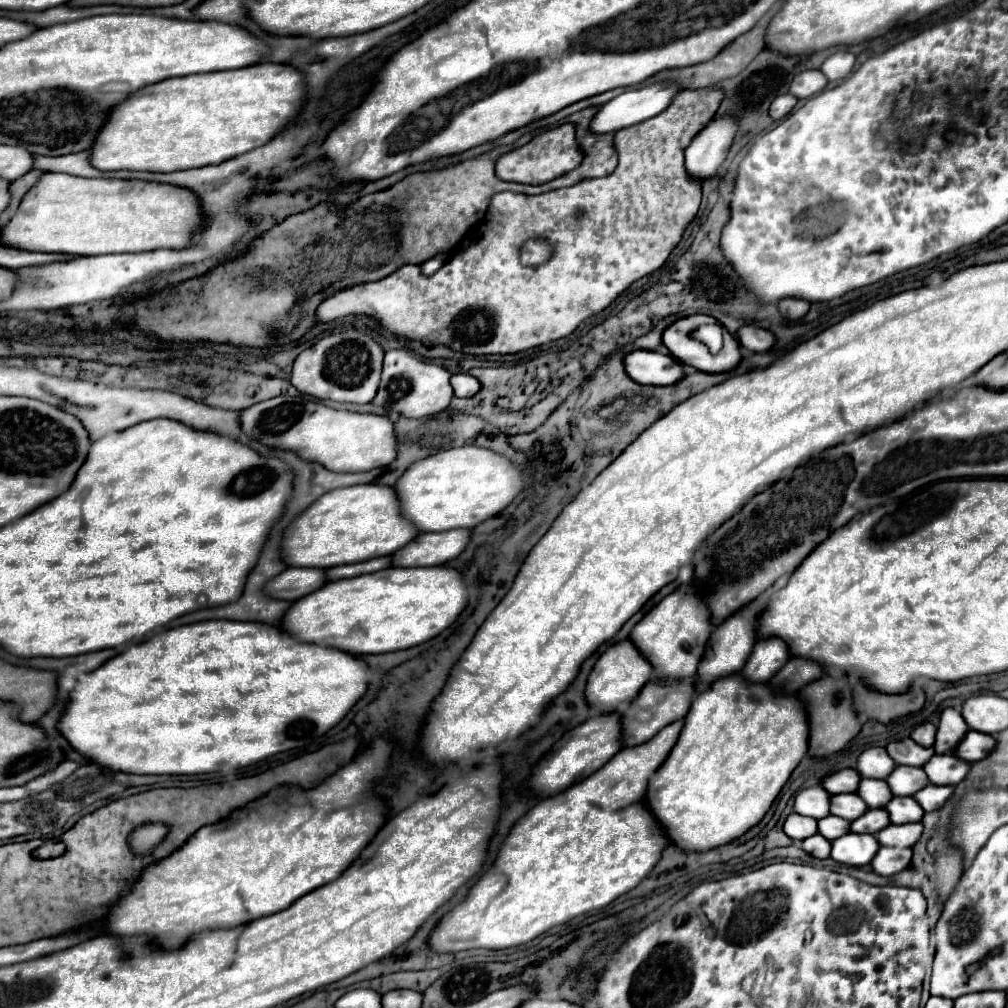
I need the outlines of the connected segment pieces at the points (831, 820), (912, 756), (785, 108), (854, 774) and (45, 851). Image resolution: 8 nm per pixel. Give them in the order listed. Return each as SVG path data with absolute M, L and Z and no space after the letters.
M829 814L819 820L819 834L825 836L827 840L835 840L847 832L849 832L849 820L845 820L845 818Z
M903 738L903 740L895 740L887 744L887 752L889 756L897 762L897 764L907 764L907 766L923 766L933 754L933 748L925 748L919 746L917 742L913 742L911 738Z
M783 94L783 96L775 98L775 102L771 104L771 108L769 108L769 116L771 116L773 120L783 120L785 116L789 116L789 114L793 112L795 104L797 104L797 98L795 98L795 96L791 96L791 94Z
M847 768L847 770L839 770L839 772L825 776L821 780L821 786L829 794L843 794L843 792L855 792L859 786L859 780L861 780L859 772L853 768Z
M49 840L49 842L45 842L41 848L37 848L37 850L33 852L33 856L39 858L39 860L47 860L47 858L57 858L57 856L61 856L65 850L67 850L67 844L65 844L65 842Z

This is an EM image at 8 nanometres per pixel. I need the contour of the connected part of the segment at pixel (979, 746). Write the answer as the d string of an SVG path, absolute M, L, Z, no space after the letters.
M969 730L963 738L963 742L959 742L959 748L955 748L955 756L959 756L965 762L977 762L979 758L971 758L971 756L983 756L985 758L993 746L995 746L993 736Z

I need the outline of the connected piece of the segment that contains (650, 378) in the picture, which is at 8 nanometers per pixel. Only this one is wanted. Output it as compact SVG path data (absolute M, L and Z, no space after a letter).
M633 350L625 356L623 366L627 366L627 374L635 378L635 382L653 384L653 386L669 386L683 378L681 364L665 354L651 350Z

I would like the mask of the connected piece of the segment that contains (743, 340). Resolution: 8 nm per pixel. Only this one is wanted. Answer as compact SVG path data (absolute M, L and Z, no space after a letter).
M745 324L737 330L737 340L743 348L751 352L767 352L775 344L775 336L769 330L763 330L753 324Z

